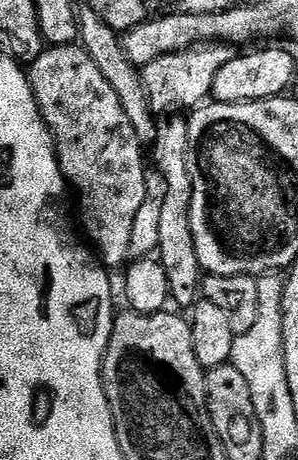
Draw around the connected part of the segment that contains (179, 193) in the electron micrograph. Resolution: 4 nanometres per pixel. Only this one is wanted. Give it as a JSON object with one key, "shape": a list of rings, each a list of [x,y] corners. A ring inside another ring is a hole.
{"shape":[[[173,114],[168,124],[159,128],[154,142],[156,163],[160,166],[160,175],[164,178],[164,200],[160,203],[160,212],[156,215],[156,243],[160,246],[158,258],[166,269],[168,294],[173,304],[185,309],[197,302],[202,291],[202,272],[198,253],[194,253],[194,235],[190,229],[190,169],[188,168],[188,119]]]}

